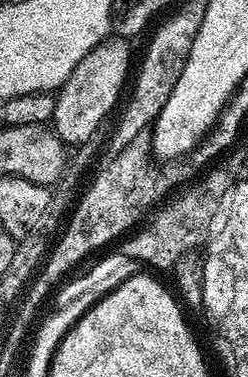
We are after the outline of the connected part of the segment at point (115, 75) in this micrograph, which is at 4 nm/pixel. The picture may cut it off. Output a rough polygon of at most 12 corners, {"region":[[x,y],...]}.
{"region":[[105,38],[55,95],[50,126],[83,146],[117,109],[131,45]]}

